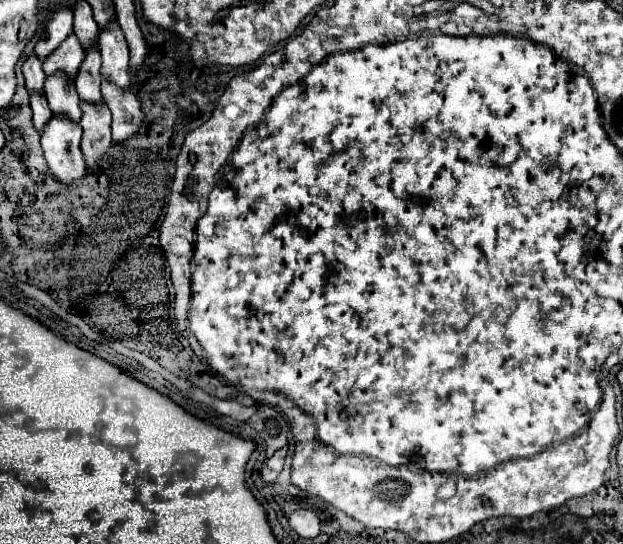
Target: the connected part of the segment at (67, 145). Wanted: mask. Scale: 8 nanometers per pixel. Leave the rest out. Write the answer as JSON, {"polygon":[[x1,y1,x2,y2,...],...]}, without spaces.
{"polygon":[[53,116,41,132,41,146,49,172,61,184,77,184,77,180,87,174,79,142,81,126,63,116]]}

